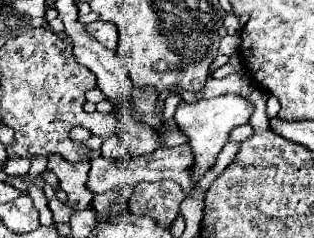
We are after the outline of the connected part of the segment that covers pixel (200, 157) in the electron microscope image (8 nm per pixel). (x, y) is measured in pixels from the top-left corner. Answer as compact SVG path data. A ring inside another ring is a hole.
M220 95L214 99L204 99L198 103L180 103L176 113L174 113L174 121L180 129L180 133L184 133L188 137L188 143L194 151L194 167L190 169L190 177L194 179L194 183L198 183L204 173L214 165L216 155L222 151L222 147L228 141L228 135L234 127L248 123L250 115L252 115L252 105L240 97L240 95Z

